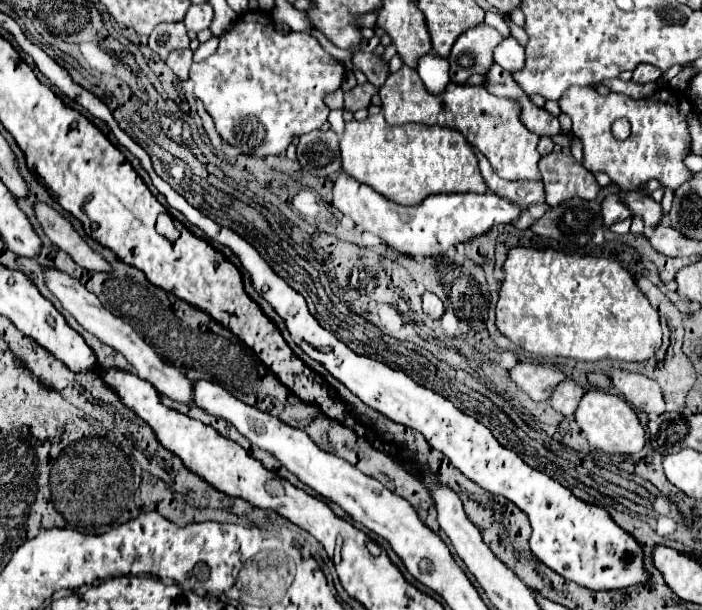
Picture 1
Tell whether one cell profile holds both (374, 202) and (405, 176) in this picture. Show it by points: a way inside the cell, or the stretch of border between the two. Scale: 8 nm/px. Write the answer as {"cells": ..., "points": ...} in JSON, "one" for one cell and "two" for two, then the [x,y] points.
{"cells":"two","points":[[365,185],[369,185],[374,191],[380,192],[380,195],[384,195],[390,201],[402,205]]}

